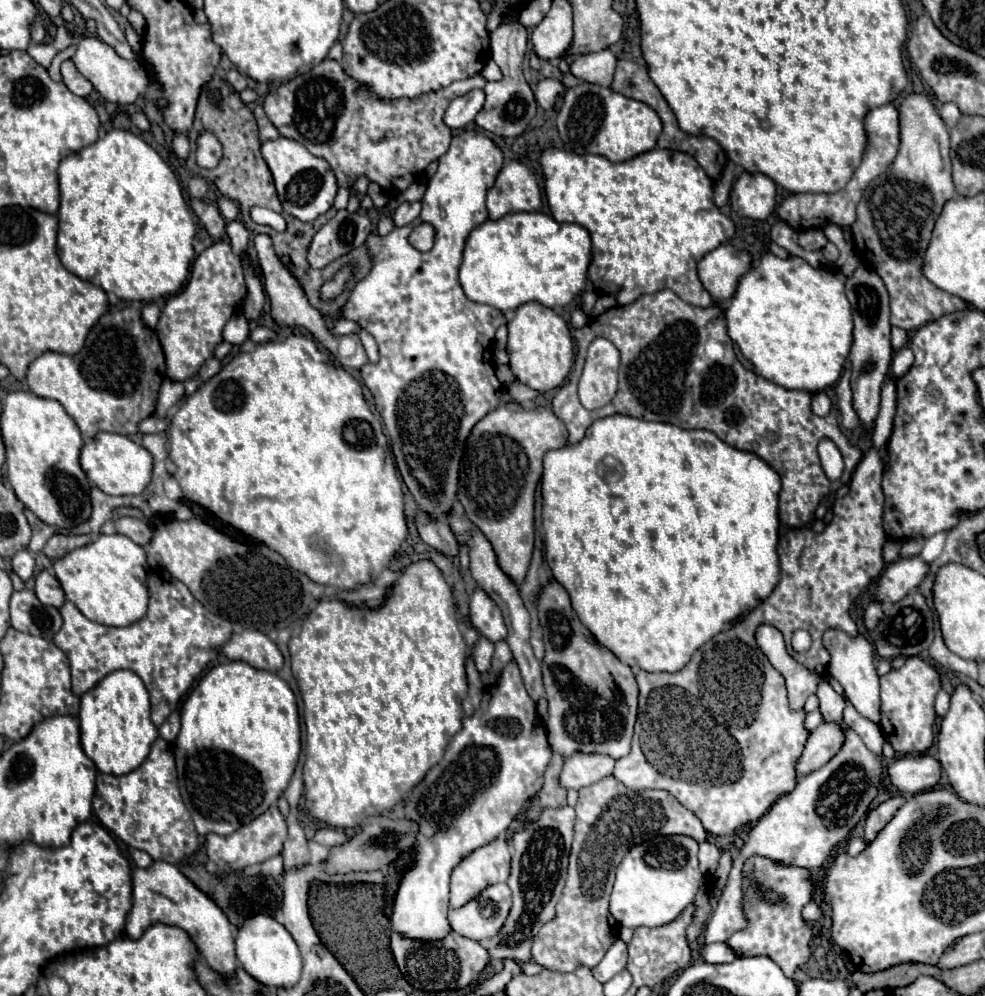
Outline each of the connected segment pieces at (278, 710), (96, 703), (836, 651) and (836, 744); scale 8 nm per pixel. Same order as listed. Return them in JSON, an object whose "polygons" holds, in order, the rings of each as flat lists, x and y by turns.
{"polygons":[[[224,662,224,664,216,664,212,666,204,676,202,680,190,690,190,694,186,696,184,704,182,704,182,728,180,728,180,734,174,742,174,756,176,756,176,770,178,770,178,788,180,788,180,794,182,794,182,800,188,808,188,812,192,814,192,820,196,824,196,832,206,836,210,832,214,834,220,834,220,836,226,836,226,834,232,834,236,832,240,826,252,822,256,816,264,814,276,800,278,796,284,792,284,788,288,786,292,774,294,774,294,768,296,768,296,762,298,762,298,756,300,756,300,718,298,718,298,706,296,706,296,698,290,690,290,686,274,672,268,672,268,670,260,670,260,668,254,668,250,666,248,662]],[[114,670,108,676,104,676,92,690,88,690,80,700,82,700,80,714,78,714,80,742,82,742,86,756,94,760,100,772,106,772,106,774,120,776,120,774,128,774,136,770,148,756,150,744,158,738,158,730,150,720,150,696,140,676,136,676,136,672,132,670]],[[826,630,824,632,824,646,832,654,828,670,842,684,848,700,854,704,858,714,874,724,880,724,880,684,878,684,878,674,874,668,872,644,860,634,856,638,850,638,848,634,838,632,838,630]],[[820,724,820,728,810,732,804,744,804,752,796,762,796,776,806,776,824,766,838,752,842,742,842,724]]]}

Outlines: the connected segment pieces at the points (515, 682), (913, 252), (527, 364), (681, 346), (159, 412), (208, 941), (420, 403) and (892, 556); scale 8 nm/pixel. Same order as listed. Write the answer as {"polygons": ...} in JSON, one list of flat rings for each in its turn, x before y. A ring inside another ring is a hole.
{"polygons":[[[508,662,498,678,498,686,486,690,482,706,472,716,464,716,462,730,448,744,444,758,436,766,432,766,426,778,418,786,414,786,412,792,404,798,404,814,418,826,418,834,414,844,412,866,402,874,398,892,394,896,390,922,398,934,418,940,440,940,450,932,446,912,448,912,448,892,450,892,448,880,452,868,466,854,492,842,516,822,528,798,540,792,542,774,548,762,550,762,550,750,544,724,538,718,534,702,524,690,518,666,514,662]],[[912,92,898,106,900,114,900,148,890,164,888,172,880,174,868,184,858,204,858,218,852,226,854,246,866,260,872,262,876,274,884,280,890,294,890,324,916,330,930,320,938,320,944,314,964,310,968,304,936,288,930,280,922,276,922,256,930,242,930,232,946,200,954,198,956,190,952,184,952,164,950,164,950,138,948,128,942,122,938,110,932,102]],[[526,302,516,308,514,318,508,322,506,350,514,376,538,392,560,386,574,362,574,346,566,320,562,320,552,308,540,302]],[[660,290,654,294,642,294,636,302,628,304,628,306,616,306,606,310,604,314,596,316,594,320,590,320,590,324,586,324,584,328,574,330,574,338,578,344,578,352,576,352,576,362,574,368,570,372,570,378,566,384,562,384,552,400,552,410,554,414,566,424,568,428,568,442,580,442,584,438,586,428,604,416,610,414,628,414,628,416,636,416,636,418,644,418,644,420,656,420,656,422,670,422,676,424,684,430,694,430,694,428,706,428,710,432,714,432,720,440,724,440,726,444,738,448,738,450,748,450,754,452,756,456,760,456,762,460,766,460,778,474,780,474,782,487,780,491,780,506,778,506,778,514,780,520,786,526,792,528,802,528,806,524,812,522,814,512,818,508,818,504,834,490,838,490,844,484,850,484,852,472,856,468,856,462,850,458,850,442,848,438,842,434,836,416,828,414,824,418,814,416,810,410,810,398,812,394,806,390,786,390,770,380,764,380,760,376,756,376,752,370,744,368,740,364,740,360,734,354,732,348,732,340,726,334,726,322,722,316,722,310,714,304,710,308,694,308,692,304,680,300,672,290],[594,338,610,338,610,342,620,350,622,362,620,362,620,386,618,392,614,396,614,400,610,404,606,404,600,410,586,410,582,408,578,394,576,394,576,384,582,372,582,362,586,356,586,348,590,346,590,342],[714,338,718,340,724,348,726,354,720,362,712,362,706,354,704,354,704,344],[830,438,838,450,844,456,846,468,840,480,828,480,822,466,820,466,820,458,818,458,818,442]],[[166,378,166,380,162,382,162,386,160,386,160,392,158,392,158,400,156,400,154,416,164,418,166,412,168,412,168,408,174,406,176,402,180,402,182,396,184,396,184,384]],[[152,862,150,868,136,868,132,874,132,908,126,918,128,938,140,938,142,932,154,924,176,924,190,934,196,942,204,960,220,974,232,976,236,970,236,952,234,952,234,932,228,924,228,918,218,908,218,904,200,888,196,888,174,864]],[[464,130,452,138,448,152,440,156,438,162,438,170,430,178,426,194,422,198,420,214,424,222,432,222,436,228,434,248,430,252,418,252,414,246,410,246,408,236,412,226,394,228,384,238,370,234,366,246,374,258,372,268,360,282,356,282,354,290,340,310,342,318,358,322,376,338,380,360,376,364,362,366,360,374,372,392,374,404,388,430,402,480,412,492,420,510,432,518,444,518,444,514,450,512,456,500,458,466,464,450,462,446,472,426,500,402,504,388,494,374,492,340,496,328,508,322,502,310,468,300,458,282,458,266,462,260,464,242,474,226,488,220,484,204,486,190,494,184,494,178,504,164,502,150,484,132]],[[888,540,886,546,884,546,884,562,886,562,886,564,894,562,894,560,898,558,898,552,900,552,900,542]]]}

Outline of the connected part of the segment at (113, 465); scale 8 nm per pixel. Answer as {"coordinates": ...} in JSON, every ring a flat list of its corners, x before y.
{"coordinates":[[98,432,92,440,88,440,80,450,80,466,86,472,88,480,94,482,104,494,122,496,122,494,140,494,152,474,152,456,146,448,132,442,128,436]]}

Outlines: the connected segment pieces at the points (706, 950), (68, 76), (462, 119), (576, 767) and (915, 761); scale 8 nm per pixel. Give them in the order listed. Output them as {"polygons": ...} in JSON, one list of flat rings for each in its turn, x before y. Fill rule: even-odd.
{"polygons":[[[716,942,716,944,702,944,698,952,710,964,724,964,724,962,732,962,736,958,736,954,726,944,720,944,720,942]],[[66,60,62,64,62,76,64,76,64,84,78,96,88,96,92,90,92,84,74,68,74,64,70,60]],[[474,88,472,92,464,94,464,96,458,96,450,102,446,114,444,114,444,122,450,126,450,128,464,128,468,126,476,114,480,112,480,108,484,106,484,90,482,88]],[[574,754,564,762,560,782,564,788,580,790,612,774,616,760,602,754]],[[904,756,888,766,888,778,900,792,922,792,942,778,940,762,930,756]]]}

